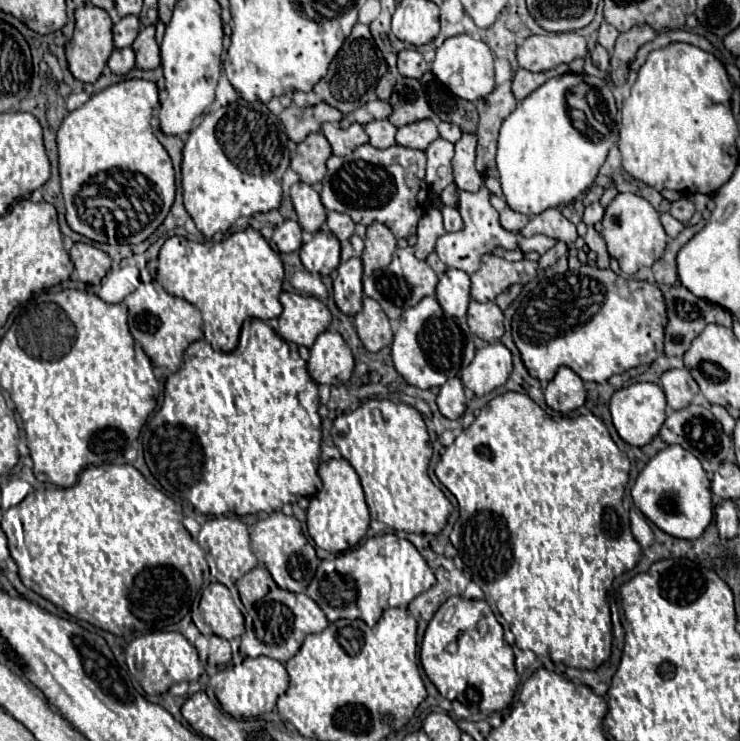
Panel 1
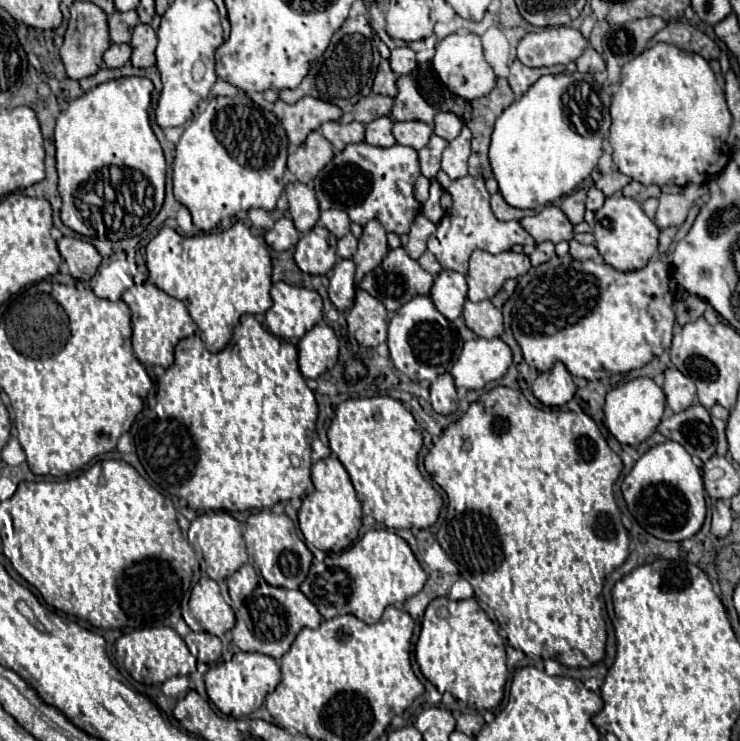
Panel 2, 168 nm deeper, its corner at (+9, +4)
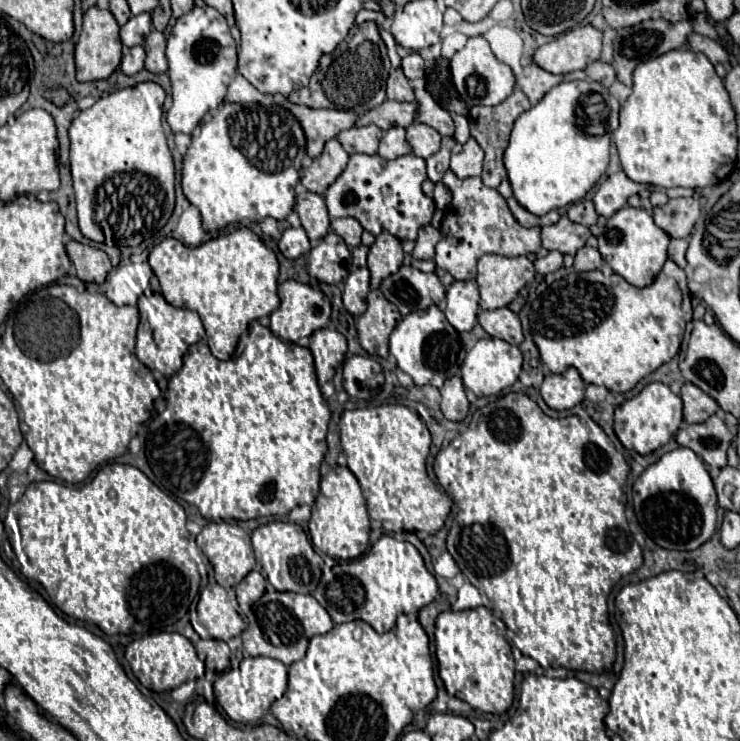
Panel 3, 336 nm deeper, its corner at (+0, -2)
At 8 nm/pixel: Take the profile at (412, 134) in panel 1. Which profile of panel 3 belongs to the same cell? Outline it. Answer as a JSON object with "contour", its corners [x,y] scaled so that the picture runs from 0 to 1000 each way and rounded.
{"contour":[[[565,163],[557,166],[554,171],[549,171],[549,188],[557,196],[557,204],[570,215],[586,209],[595,201],[595,190],[597,190],[597,185],[589,174],[584,174],[573,166],[565,166]]]}

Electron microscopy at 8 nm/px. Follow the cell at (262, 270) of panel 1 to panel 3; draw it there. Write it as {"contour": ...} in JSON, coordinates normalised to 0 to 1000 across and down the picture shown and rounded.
{"contour":[[[332,306],[295,317],[268,333],[251,333],[241,323],[222,323],[203,339],[200,355],[216,379],[222,404],[235,414],[251,414],[270,425],[281,467],[292,484],[311,484],[335,436],[365,425],[378,412],[373,395],[376,350]]]}

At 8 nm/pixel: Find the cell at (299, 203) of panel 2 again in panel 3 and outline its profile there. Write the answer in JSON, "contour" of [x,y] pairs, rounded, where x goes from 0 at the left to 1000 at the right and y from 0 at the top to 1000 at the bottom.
{"contour":[[[419,258],[405,260],[400,269],[400,287],[405,290],[408,306],[416,314],[422,328],[432,325],[443,314],[446,296],[443,296],[443,285],[435,263],[419,260]]]}

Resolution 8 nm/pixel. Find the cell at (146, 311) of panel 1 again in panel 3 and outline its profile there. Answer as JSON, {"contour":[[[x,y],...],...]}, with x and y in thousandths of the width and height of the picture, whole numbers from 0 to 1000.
{"contour":[[[208,395],[205,401],[192,398],[186,404],[186,417],[189,417],[189,439],[184,452],[184,482],[200,498],[205,501],[211,498],[232,509],[246,495],[246,479],[251,476],[251,471],[276,455],[273,433],[268,422],[257,417],[232,414],[216,395]]]}

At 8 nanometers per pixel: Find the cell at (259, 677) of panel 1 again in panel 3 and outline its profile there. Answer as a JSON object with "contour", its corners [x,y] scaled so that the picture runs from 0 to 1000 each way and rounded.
{"contour":[[[330,887],[322,903],[308,903],[289,919],[289,938],[314,973],[345,978],[365,960],[365,951],[384,938],[386,924],[389,900],[381,892],[365,887]]]}

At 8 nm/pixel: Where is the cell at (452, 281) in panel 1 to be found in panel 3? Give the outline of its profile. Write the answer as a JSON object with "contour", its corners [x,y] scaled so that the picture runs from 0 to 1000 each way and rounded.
{"contour":[[[614,379],[603,393],[600,425],[616,447],[638,447],[646,422],[646,385],[641,379]]]}

